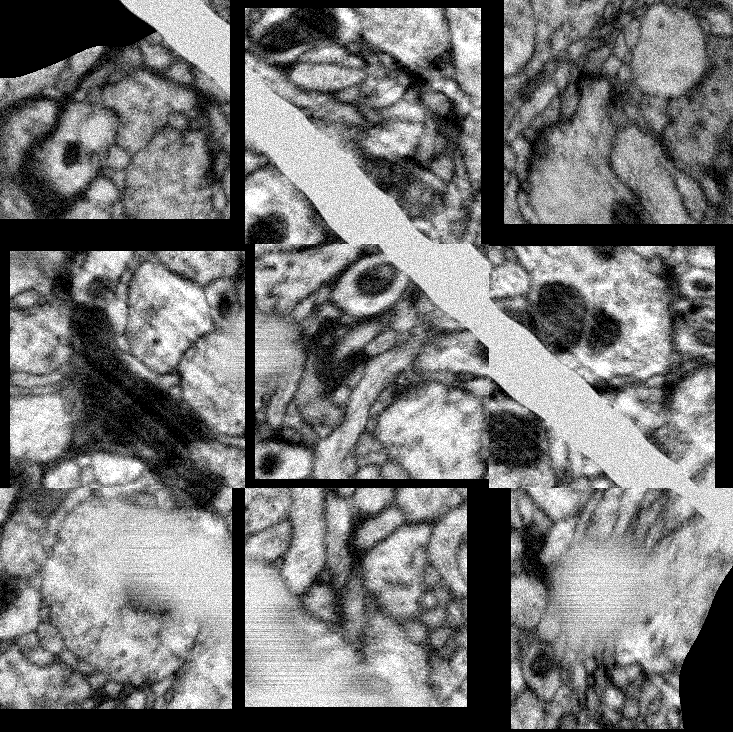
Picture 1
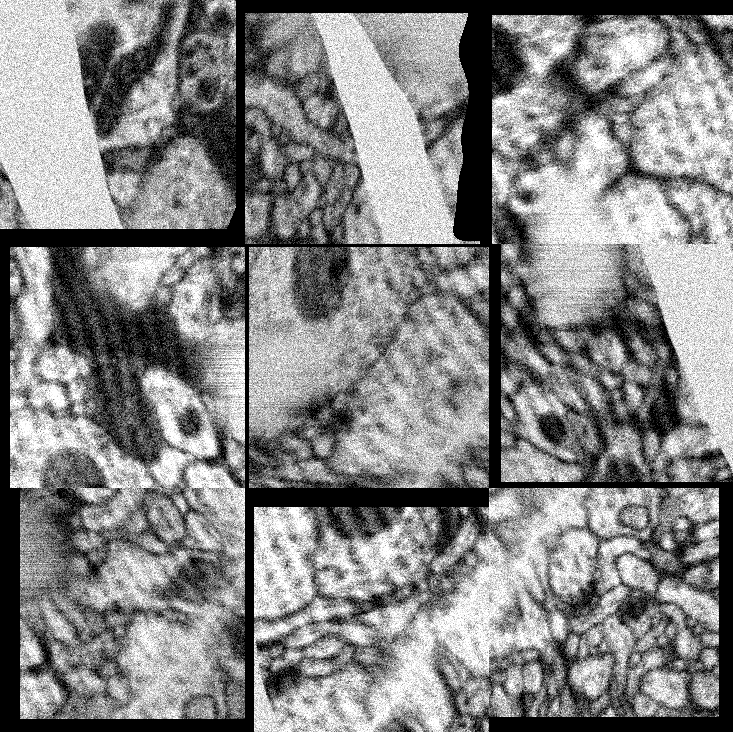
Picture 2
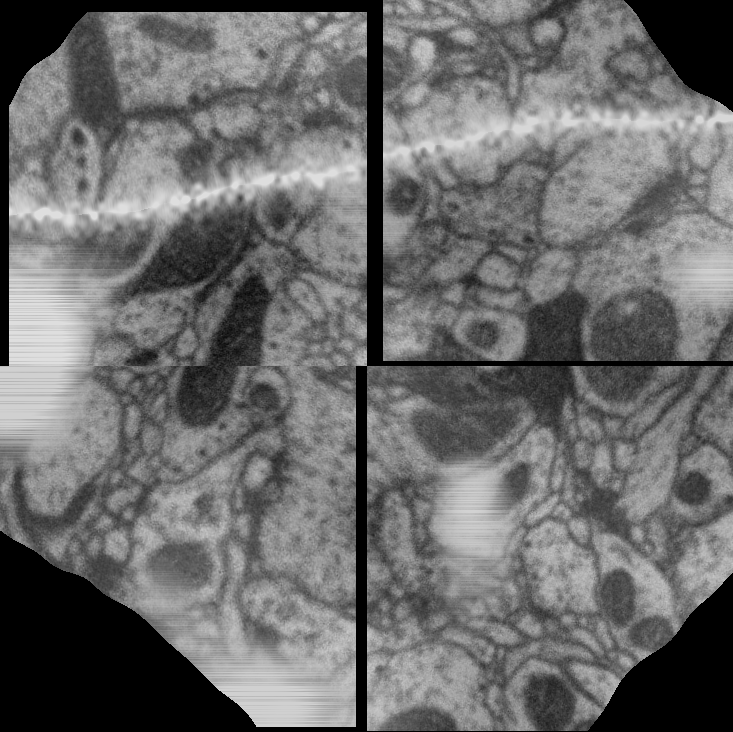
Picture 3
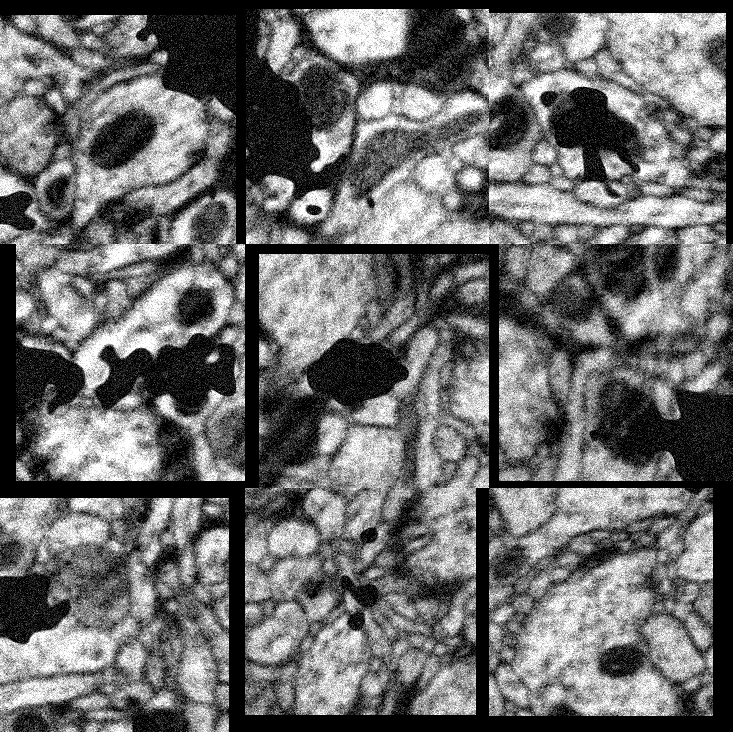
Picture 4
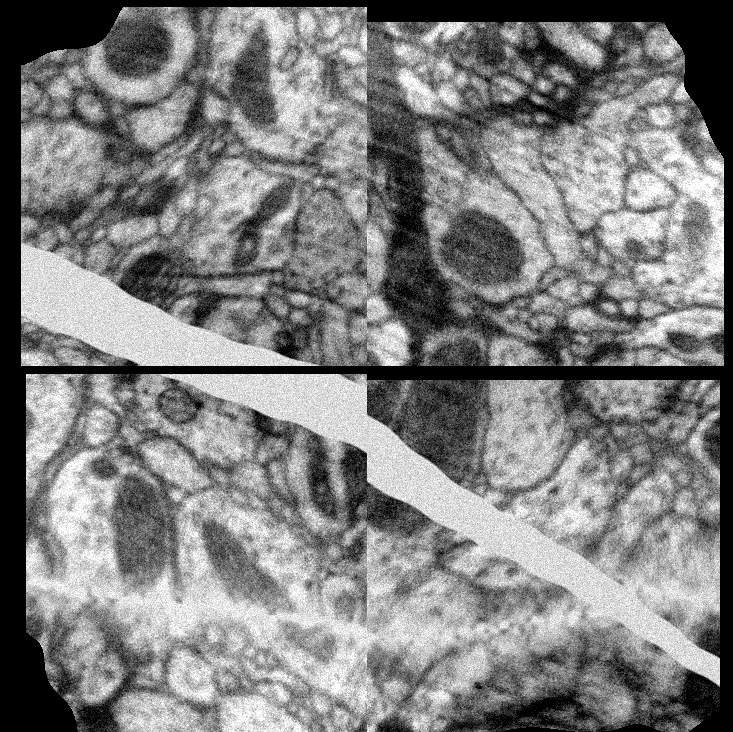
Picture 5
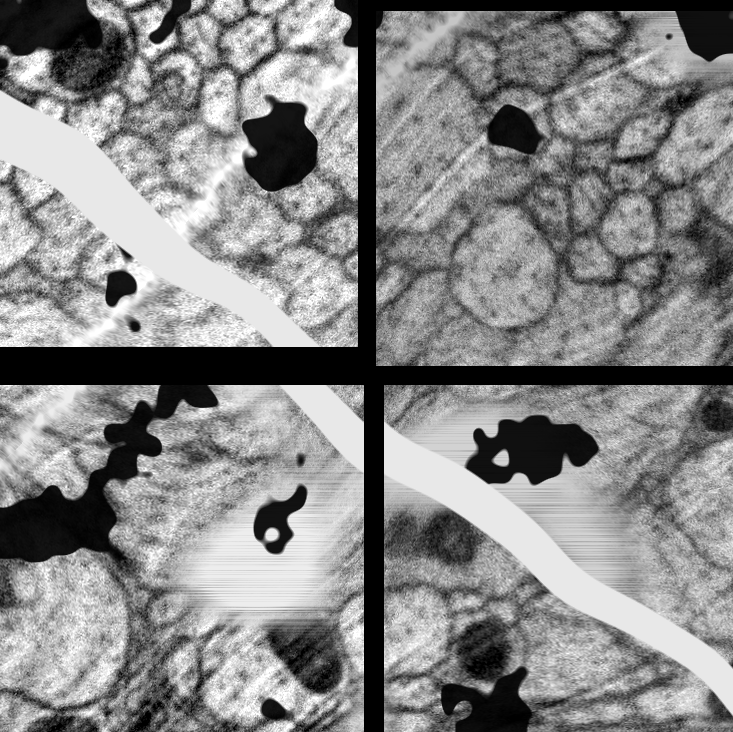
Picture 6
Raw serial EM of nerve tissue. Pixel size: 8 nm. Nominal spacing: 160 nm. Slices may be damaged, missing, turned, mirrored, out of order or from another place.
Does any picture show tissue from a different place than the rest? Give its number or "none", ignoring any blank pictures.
6

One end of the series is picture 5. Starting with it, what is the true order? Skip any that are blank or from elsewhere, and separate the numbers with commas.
5, 3, 2, 1, 4

